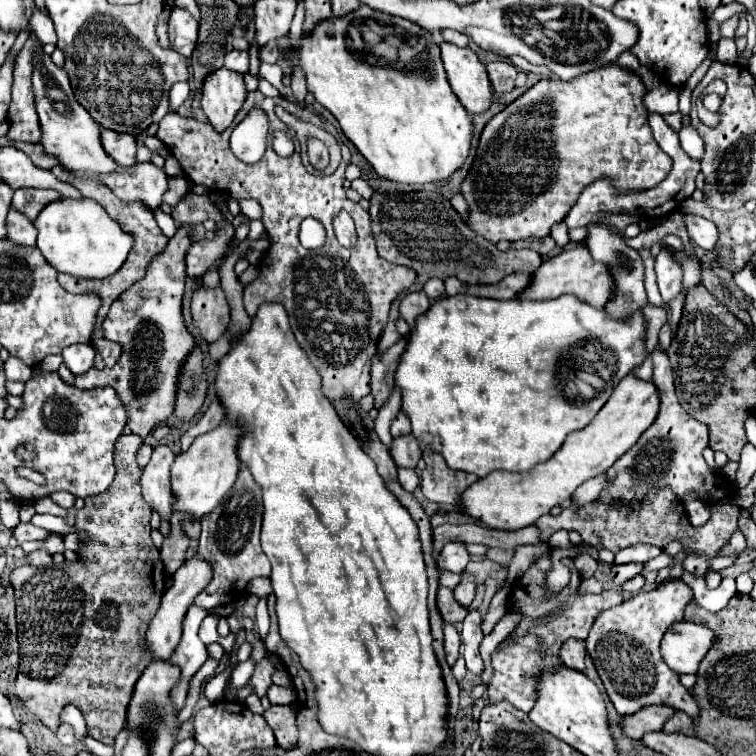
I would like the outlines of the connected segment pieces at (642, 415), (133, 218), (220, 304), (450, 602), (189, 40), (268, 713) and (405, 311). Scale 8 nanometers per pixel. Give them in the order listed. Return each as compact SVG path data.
M628 374L612 392L606 406L594 416L594 420L578 430L572 432L562 448L550 456L550 460L536 464L530 472L502 472L494 470L486 478L478 480L470 486L462 500L464 500L464 514L476 518L478 522L486 524L488 528L498 530L520 530L524 526L534 524L540 516L548 514L550 508L556 504L570 504L572 492L584 484L586 480L604 474L634 442L640 434L656 420L658 416L658 388L654 382L646 382Z
M54 166L52 172L56 174L56 178L74 184L74 186L82 192L82 196L92 198L92 200L96 200L98 204L102 204L102 208L108 212L108 216L110 216L112 220L116 220L124 232L134 236L134 246L132 246L132 250L130 250L126 262L122 264L122 268L116 272L116 276L110 276L110 278L104 278L104 280L82 280L82 278L76 280L74 276L58 274L58 282L60 282L60 286L62 286L64 290L68 290L70 294L88 294L88 292L94 292L94 294L100 296L102 304L100 304L100 308L98 308L98 320L96 320L96 326L94 326L92 346L100 350L100 354L102 354L102 358L104 358L104 364L112 368L112 366L118 362L118 356L122 354L122 348L120 348L118 342L110 342L110 340L104 340L104 338L102 338L100 324L102 324L104 316L108 314L110 304L112 304L122 292L126 292L134 282L138 282L138 280L146 274L146 268L148 268L148 264L154 260L154 256L158 256L158 254L162 254L162 252L166 250L168 238L162 234L162 230L158 228L154 216L150 214L150 210L146 210L146 206L142 206L142 204L138 204L138 202L136 202L136 204L124 204L124 202L120 202L120 200L114 196L114 192L112 192L110 188L98 184L96 180L70 180L70 174L68 174L64 168L60 168L60 166Z
M200 288L192 298L192 318L206 342L216 342L230 322L230 306L222 288Z
M444 586L438 588L436 604L438 604L438 610L440 610L444 622L450 622L450 624L460 624L464 620L464 616L468 614L466 608L462 608L460 604L456 604L452 590L444 588Z
M172 8L168 22L168 36L170 36L170 46L182 56L190 58L198 38L198 22L186 10Z
M270 706L268 710L264 710L262 716L270 724L278 746L284 750L294 748L298 740L298 728L296 728L296 714L292 712L292 708L290 706Z
M420 290L420 292L410 292L410 294L406 294L406 296L402 298L402 302L400 302L400 316L408 322L410 330L414 330L416 318L422 316L428 308L430 308L430 300L428 300L428 296L424 294L424 290Z

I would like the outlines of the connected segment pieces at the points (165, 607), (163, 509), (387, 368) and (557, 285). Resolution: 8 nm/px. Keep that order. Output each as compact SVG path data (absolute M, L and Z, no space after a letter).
M198 556L192 558L192 560L186 560L178 568L178 572L174 574L174 586L164 592L162 602L160 602L160 610L156 612L156 616L150 622L150 626L146 630L146 636L144 636L146 648L148 648L148 652L152 654L154 660L168 660L168 656L174 652L174 648L178 646L178 640L182 636L182 620L186 616L186 610L188 610L190 602L194 602L194 598L202 592L202 588L206 588L210 578L212 578L210 564L200 560Z
M156 446L150 464L142 474L142 496L162 518L160 532L162 536L170 534L170 516L174 512L174 494L170 486L170 468L174 462L174 452L168 446Z
M400 338L396 344L392 344L384 352L376 352L372 360L372 394L376 400L376 410L382 408L386 398L390 396L394 388L394 372L398 368L400 356L408 344L408 338Z
M576 246L570 250L560 252L554 258L548 258L536 272L532 284L518 296L518 300L550 300L558 298L562 294L576 294L580 300L588 302L594 308L604 308L608 300L614 296L614 278L610 274L610 268L602 262L596 262L586 246Z

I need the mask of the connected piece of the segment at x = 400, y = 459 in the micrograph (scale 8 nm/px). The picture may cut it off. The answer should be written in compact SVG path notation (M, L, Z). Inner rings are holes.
M406 434L406 436L398 436L392 440L392 446L390 446L390 454L396 462L396 466L402 466L402 468L416 468L420 456L422 456L422 450L418 446L418 440L414 434Z

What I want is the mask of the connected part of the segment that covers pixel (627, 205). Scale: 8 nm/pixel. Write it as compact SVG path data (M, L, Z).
M650 114L650 126L652 126L652 132L654 132L654 140L660 144L660 148L664 148L666 154L670 154L670 158L674 160L674 166L670 170L670 174L666 176L666 180L662 180L662 184L650 188L650 190L644 190L644 192L638 192L638 194L614 194L614 190L610 188L608 180L598 180L594 184L590 184L590 188L586 188L578 202L574 204L574 208L570 210L570 214L566 216L566 224L568 228L578 228L578 226L588 226L588 224L602 224L606 228L610 228L612 232L618 232L620 230L614 230L612 224L608 224L604 220L606 214L638 214L642 218L648 218L648 220L660 220L664 216L668 216L672 210L676 210L686 198L692 196L692 192L696 190L694 186L694 178L696 174L700 172L700 162L690 158L682 146L680 146L680 140L678 140L678 134L664 122L662 116L658 114Z

